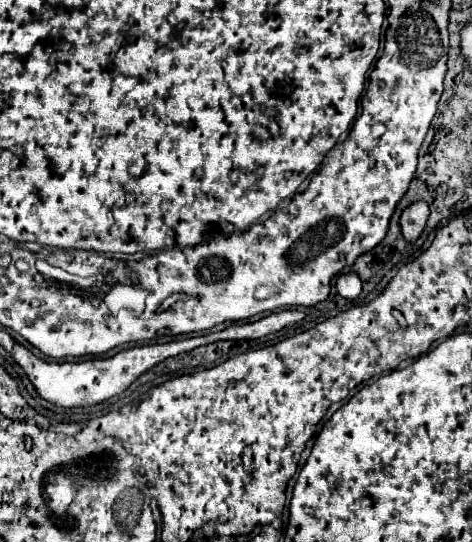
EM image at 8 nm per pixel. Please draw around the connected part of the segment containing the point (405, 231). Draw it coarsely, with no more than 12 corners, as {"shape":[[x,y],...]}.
{"shape":[[424,201],[408,205],[400,215],[406,241],[416,241],[428,221]]}

